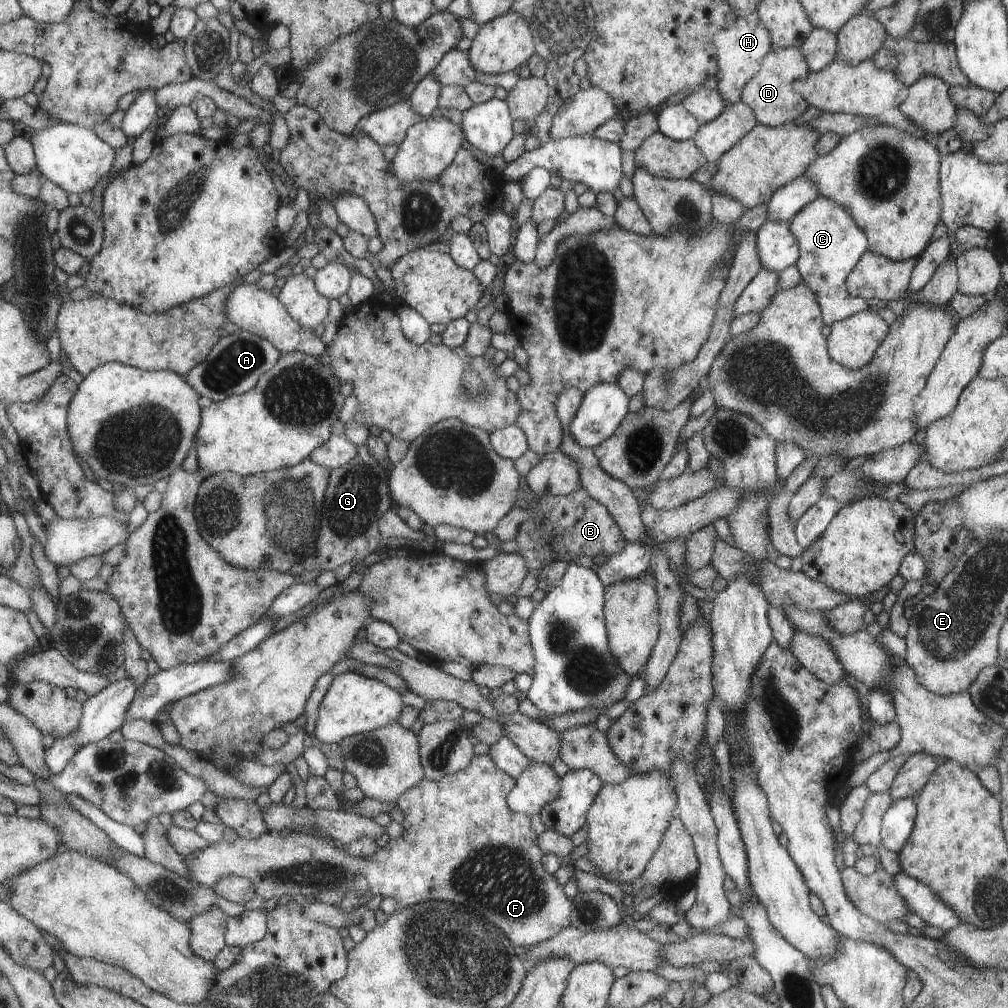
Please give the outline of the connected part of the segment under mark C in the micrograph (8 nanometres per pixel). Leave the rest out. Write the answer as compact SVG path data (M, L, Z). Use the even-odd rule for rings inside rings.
M818 195L816 200L797 212L790 222L790 230L800 243L800 256L795 265L801 271L804 282L817 295L825 324L831 325L870 308L872 303L851 295L845 283L857 262L869 252L868 235L853 215L834 199Z

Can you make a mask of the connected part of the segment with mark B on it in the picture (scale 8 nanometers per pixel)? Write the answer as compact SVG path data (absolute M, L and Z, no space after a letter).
M581 487L567 495L536 495L532 490L517 492L519 507L530 507L534 514L521 524L515 536L521 554L528 563L529 570L536 570L554 560L570 563L577 556L598 556L620 553L625 548L625 537L621 527L608 507L595 500Z

